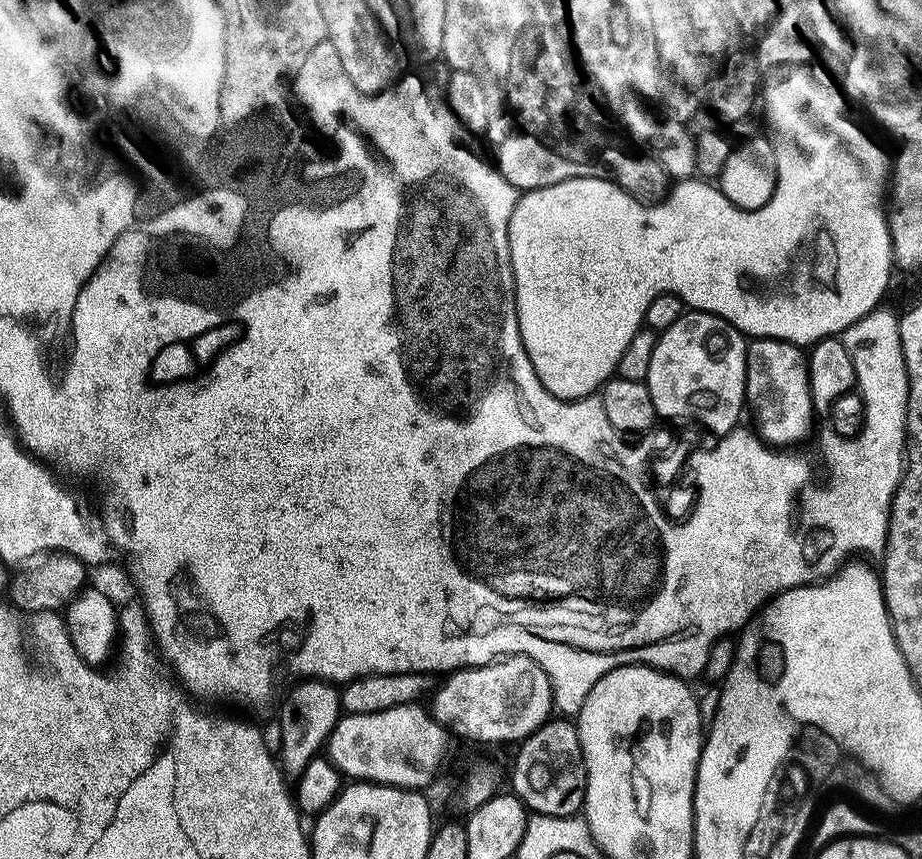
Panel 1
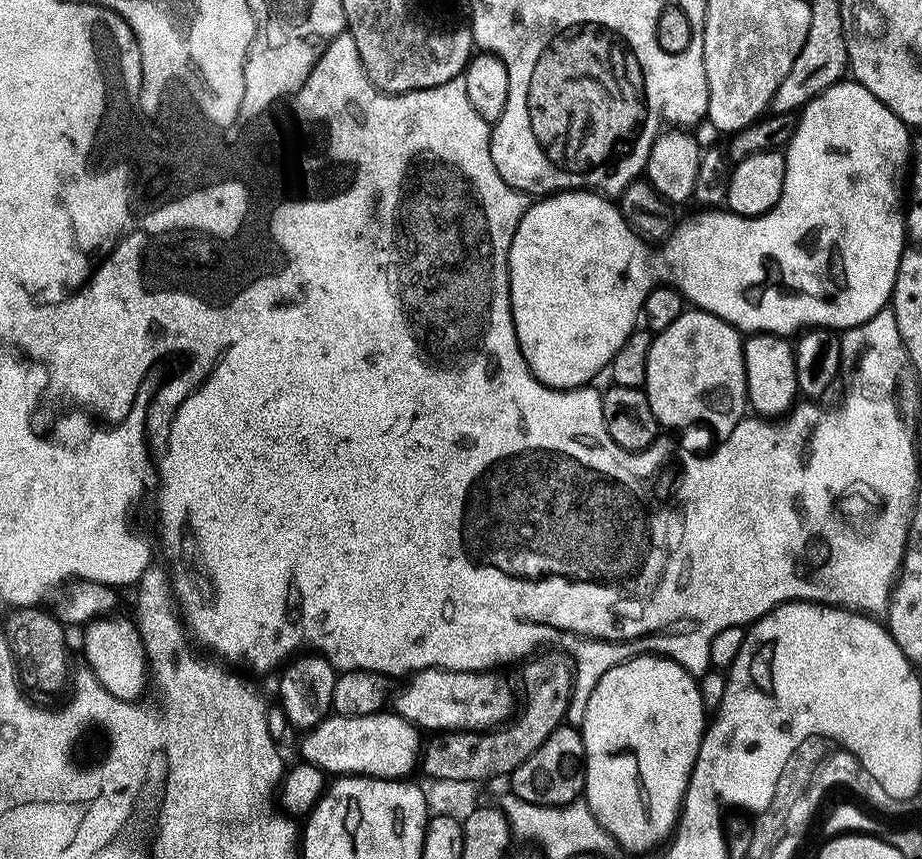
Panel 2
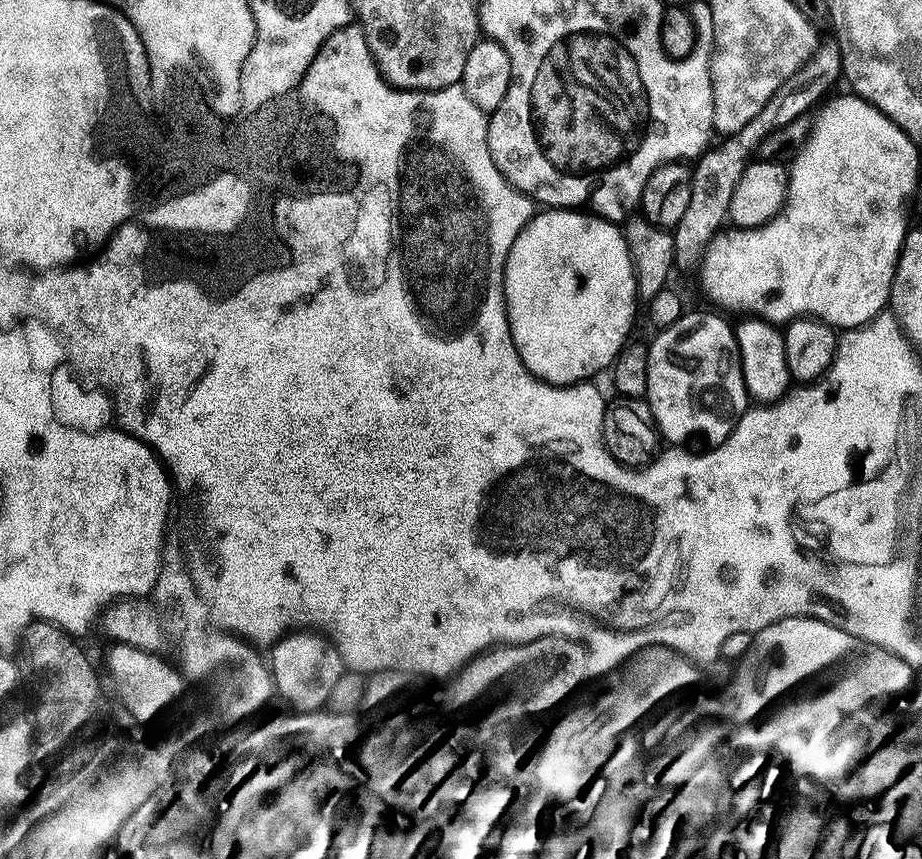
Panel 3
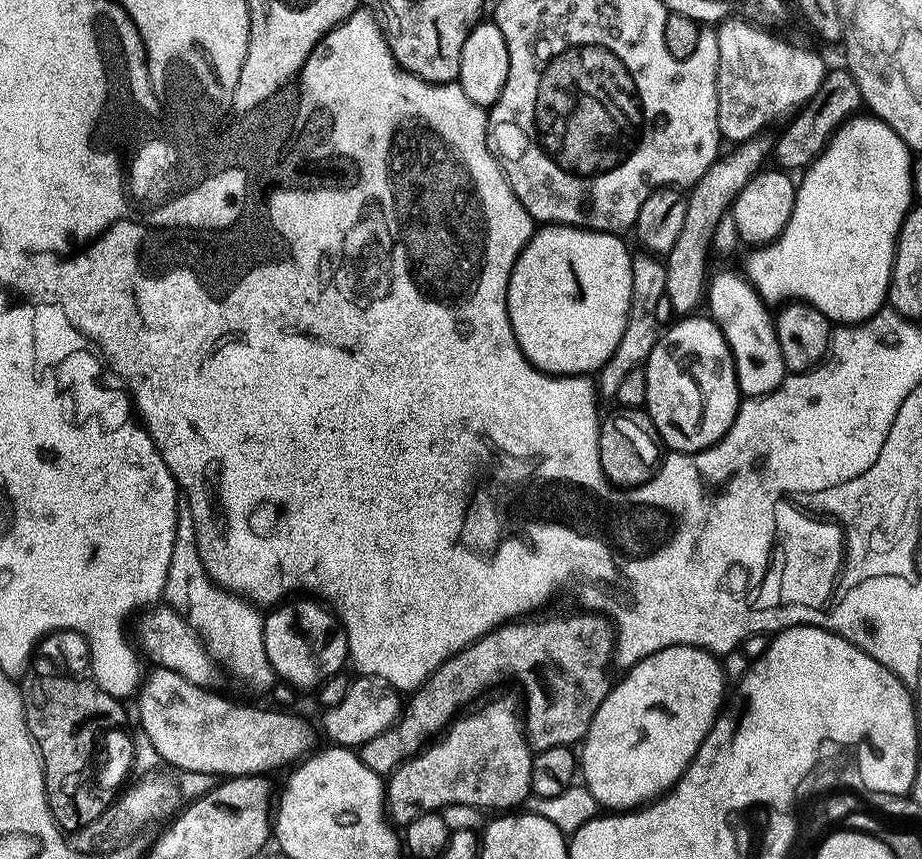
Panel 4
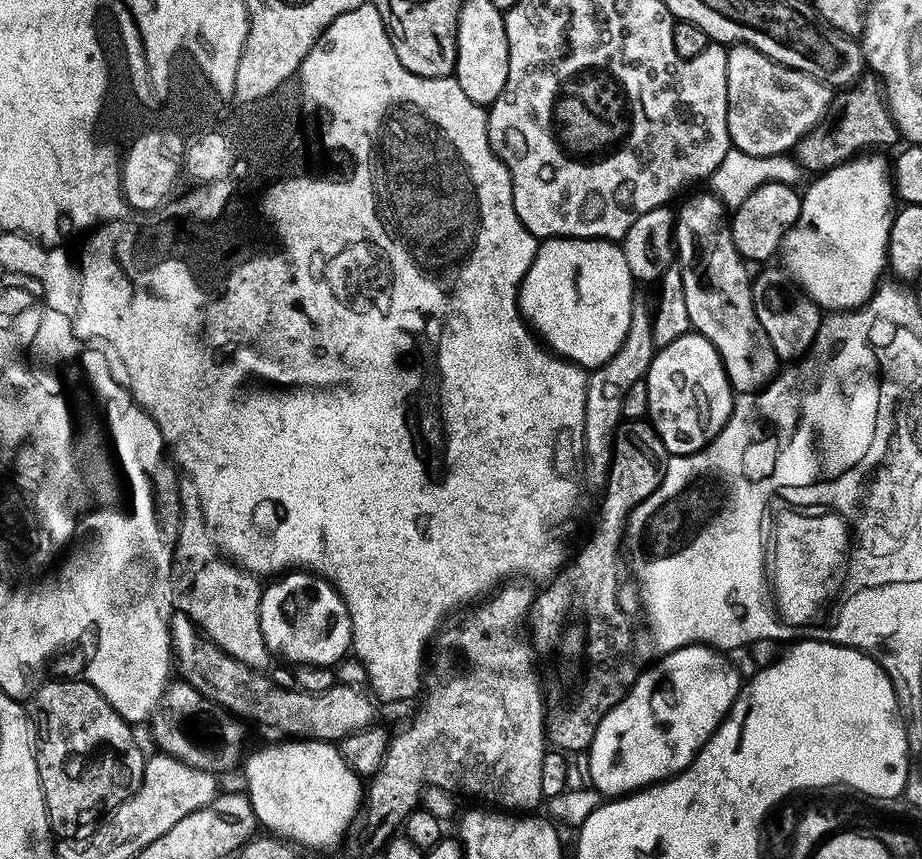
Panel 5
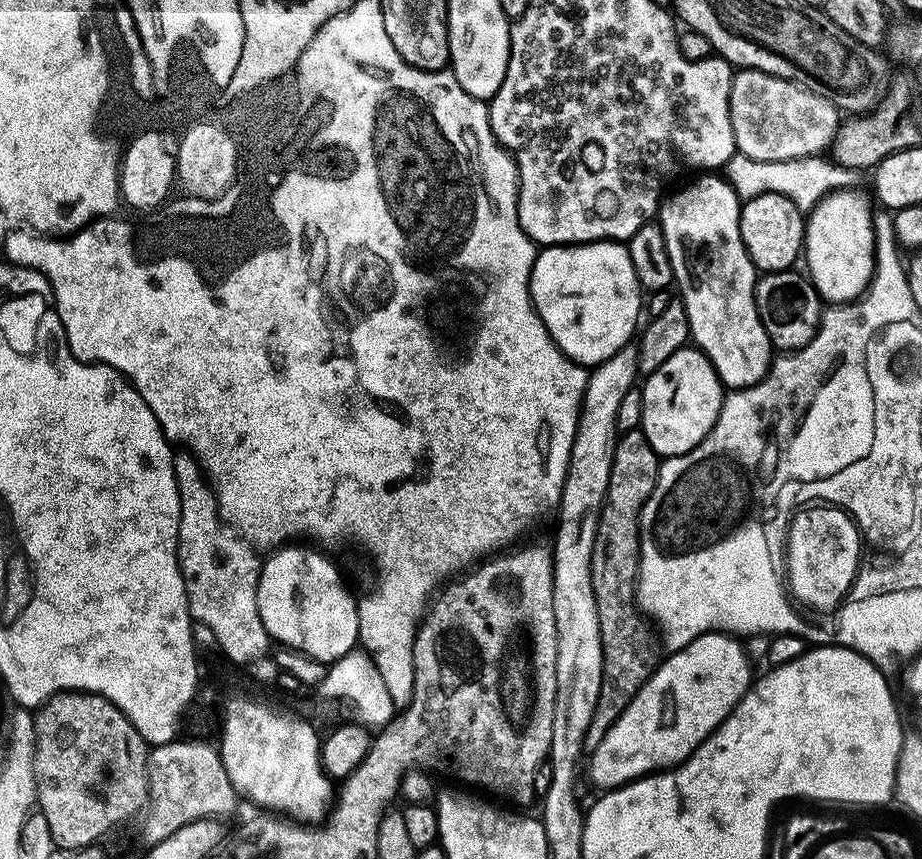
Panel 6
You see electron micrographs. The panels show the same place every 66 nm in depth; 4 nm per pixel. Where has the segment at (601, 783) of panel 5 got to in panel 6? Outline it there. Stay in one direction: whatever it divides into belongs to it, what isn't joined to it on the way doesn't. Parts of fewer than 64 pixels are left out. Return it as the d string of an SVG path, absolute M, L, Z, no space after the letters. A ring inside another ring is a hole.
M728 634L703 636L683 652L669 655L657 667L646 686L634 698L634 702L630 702L622 718L618 718L610 734L606 734L602 746L591 753L593 782L604 788L600 790L615 790L625 784L633 784L635 780L643 780L645 776L666 772L685 764L732 717L733 710L752 688L752 672L754 666L744 653L743 643Z

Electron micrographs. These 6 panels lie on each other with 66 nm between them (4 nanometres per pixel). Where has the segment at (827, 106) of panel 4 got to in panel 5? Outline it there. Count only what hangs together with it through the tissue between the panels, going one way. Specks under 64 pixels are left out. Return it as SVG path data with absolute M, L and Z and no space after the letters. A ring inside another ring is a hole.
M871 74L865 75L860 83L853 85L849 89L841 91L837 98L833 101L833 111L838 112L838 118L834 126L821 126L816 128L810 134L806 135L793 148L792 156L796 163L800 165L805 173L814 176L821 175L837 168L838 165L845 164L849 160L855 159L856 156L867 153L871 150L884 150L880 148L888 148L900 140L900 135L896 124L893 122L890 111L888 110L886 93L879 77Z

